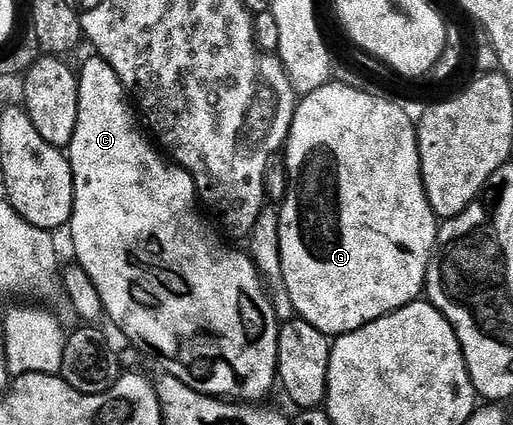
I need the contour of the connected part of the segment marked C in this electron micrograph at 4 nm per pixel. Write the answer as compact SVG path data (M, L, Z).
M99 57L91 58L92 59L86 60L81 67L78 67L78 78L80 80L80 88L78 89L78 129L74 129L74 137L70 141L68 148L66 148L66 154L71 162L72 172L74 173L74 209L72 210L70 232L72 231L72 247L76 250L75 262L82 269L86 269L86 273L90 277L90 281L94 281L94 285L98 285L98 297L102 297L102 305L104 306L105 316L107 316L109 320L112 318L113 321L116 322L113 324L115 324L119 330L124 331L126 337L130 339L133 344L138 345L138 343L141 343L142 346L149 347L149 349L152 350L162 362L164 362L163 370L167 372L167 374L178 377L178 381L182 381L187 387L192 387L198 393L209 395L215 399L239 401L249 405L263 404L265 400L267 400L264 398L266 398L272 390L277 390L278 387L278 337L280 336L280 328L282 326L280 320L276 317L276 310L272 307L272 300L269 292L266 290L266 284L264 280L260 278L260 274L256 271L256 265L252 262L251 255L245 253L241 250L241 248L240 252L236 247L227 247L224 243L216 243L215 237L212 236L211 229L208 228L207 221L200 216L202 207L198 202L196 186L194 185L194 177L184 167L179 167L177 163L173 163L165 158L165 156L158 150L157 144L146 134L145 128L142 126L141 120L138 118L133 104L130 102L130 93L122 85L122 81L118 77L118 73L114 73L114 69L110 69L110 65L105 61L105 59L101 59Z

